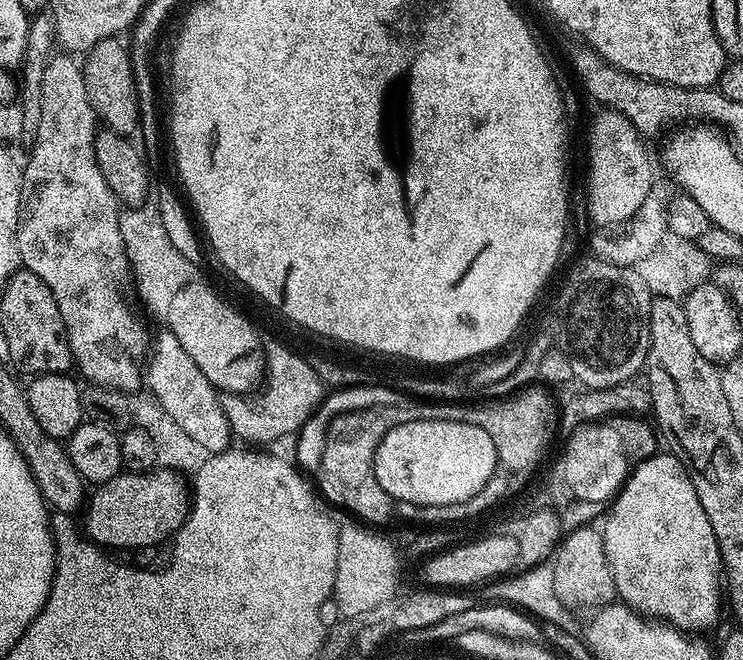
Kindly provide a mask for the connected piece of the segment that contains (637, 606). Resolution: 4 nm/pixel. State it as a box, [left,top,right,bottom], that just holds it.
[602,454,722,634]

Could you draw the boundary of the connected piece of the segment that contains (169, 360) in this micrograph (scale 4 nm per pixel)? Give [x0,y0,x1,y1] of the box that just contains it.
[142,330,233,454]

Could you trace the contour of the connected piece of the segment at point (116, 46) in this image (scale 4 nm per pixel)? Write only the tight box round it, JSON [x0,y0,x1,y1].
[83,38,140,137]

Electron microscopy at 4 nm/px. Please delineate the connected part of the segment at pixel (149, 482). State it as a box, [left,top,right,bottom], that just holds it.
[82,467,190,550]

